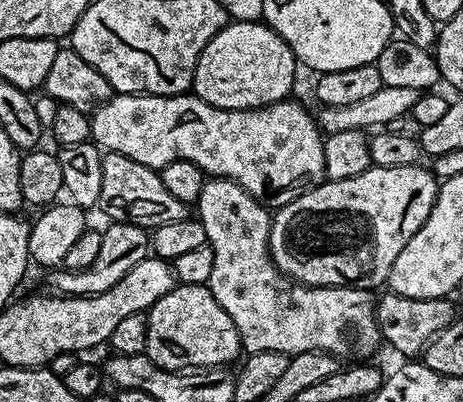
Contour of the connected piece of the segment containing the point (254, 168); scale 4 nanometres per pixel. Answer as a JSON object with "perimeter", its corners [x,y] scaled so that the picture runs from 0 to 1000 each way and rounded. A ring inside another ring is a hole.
{"perimeter":[[[263,231],[242,234],[240,249],[220,256],[214,269],[194,289],[197,299],[197,346],[207,366],[225,378],[242,386],[268,386],[287,400],[296,400],[315,415],[333,415],[350,420],[356,410],[365,410],[374,400],[417,400],[417,410],[425,410],[456,440],[475,445],[501,445],[512,460],[521,460],[521,470],[529,470],[579,520],[600,520],[611,515],[624,500],[633,500],[646,485],[670,475],[674,465],[689,463],[702,445],[702,371],[698,368],[698,348],[702,343],[678,284],[672,286],[646,256],[629,256],[631,251],[613,251],[609,256],[590,256],[581,266],[549,266],[542,276],[482,276],[475,266],[462,266],[445,256],[441,246],[428,246],[419,231],[397,231],[393,236],[270,236]]]}

